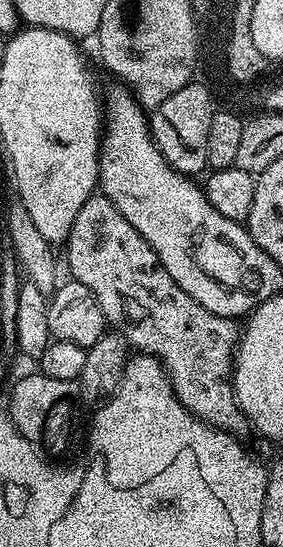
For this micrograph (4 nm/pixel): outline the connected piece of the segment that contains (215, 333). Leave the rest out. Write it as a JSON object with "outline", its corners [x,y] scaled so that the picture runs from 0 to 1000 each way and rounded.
{"outline":[[[325,355],[304,369],[286,377],[286,384],[272,384],[272,399],[258,399],[258,420],[244,420],[230,441],[230,455],[237,453],[237,490],[247,510],[286,516],[286,523],[314,523],[314,530],[329,530],[329,545],[343,545],[343,552],[364,569],[367,587],[382,594],[392,592],[410,609],[449,623],[466,638],[488,640],[509,651],[548,651],[562,656],[562,667],[590,678],[590,689],[604,700],[604,711],[625,720],[625,728],[640,735],[640,742],[654,742],[654,750],[668,750],[703,766],[721,768],[728,775],[749,775],[777,790],[809,790],[834,801],[859,801],[869,790],[880,790],[873,762],[845,748],[830,735],[830,706],[823,700],[823,675],[830,671],[830,640],[837,634],[837,592],[827,583],[809,580],[774,580],[739,567],[724,567],[724,559],[710,559],[696,552],[682,552],[682,545],[668,545],[668,537],[654,537],[654,530],[640,530],[625,523],[625,516],[611,516],[611,508],[597,508],[597,494],[583,494],[583,486],[569,486],[569,479],[555,472],[555,464],[541,457],[541,450],[527,450],[527,442],[512,442],[512,435],[498,435],[498,428],[484,428],[484,420],[470,420],[470,413],[456,413],[452,402],[428,391],[428,384],[413,384],[413,377],[399,377],[399,369],[385,369],[385,362],[371,362],[357,355]]]}

